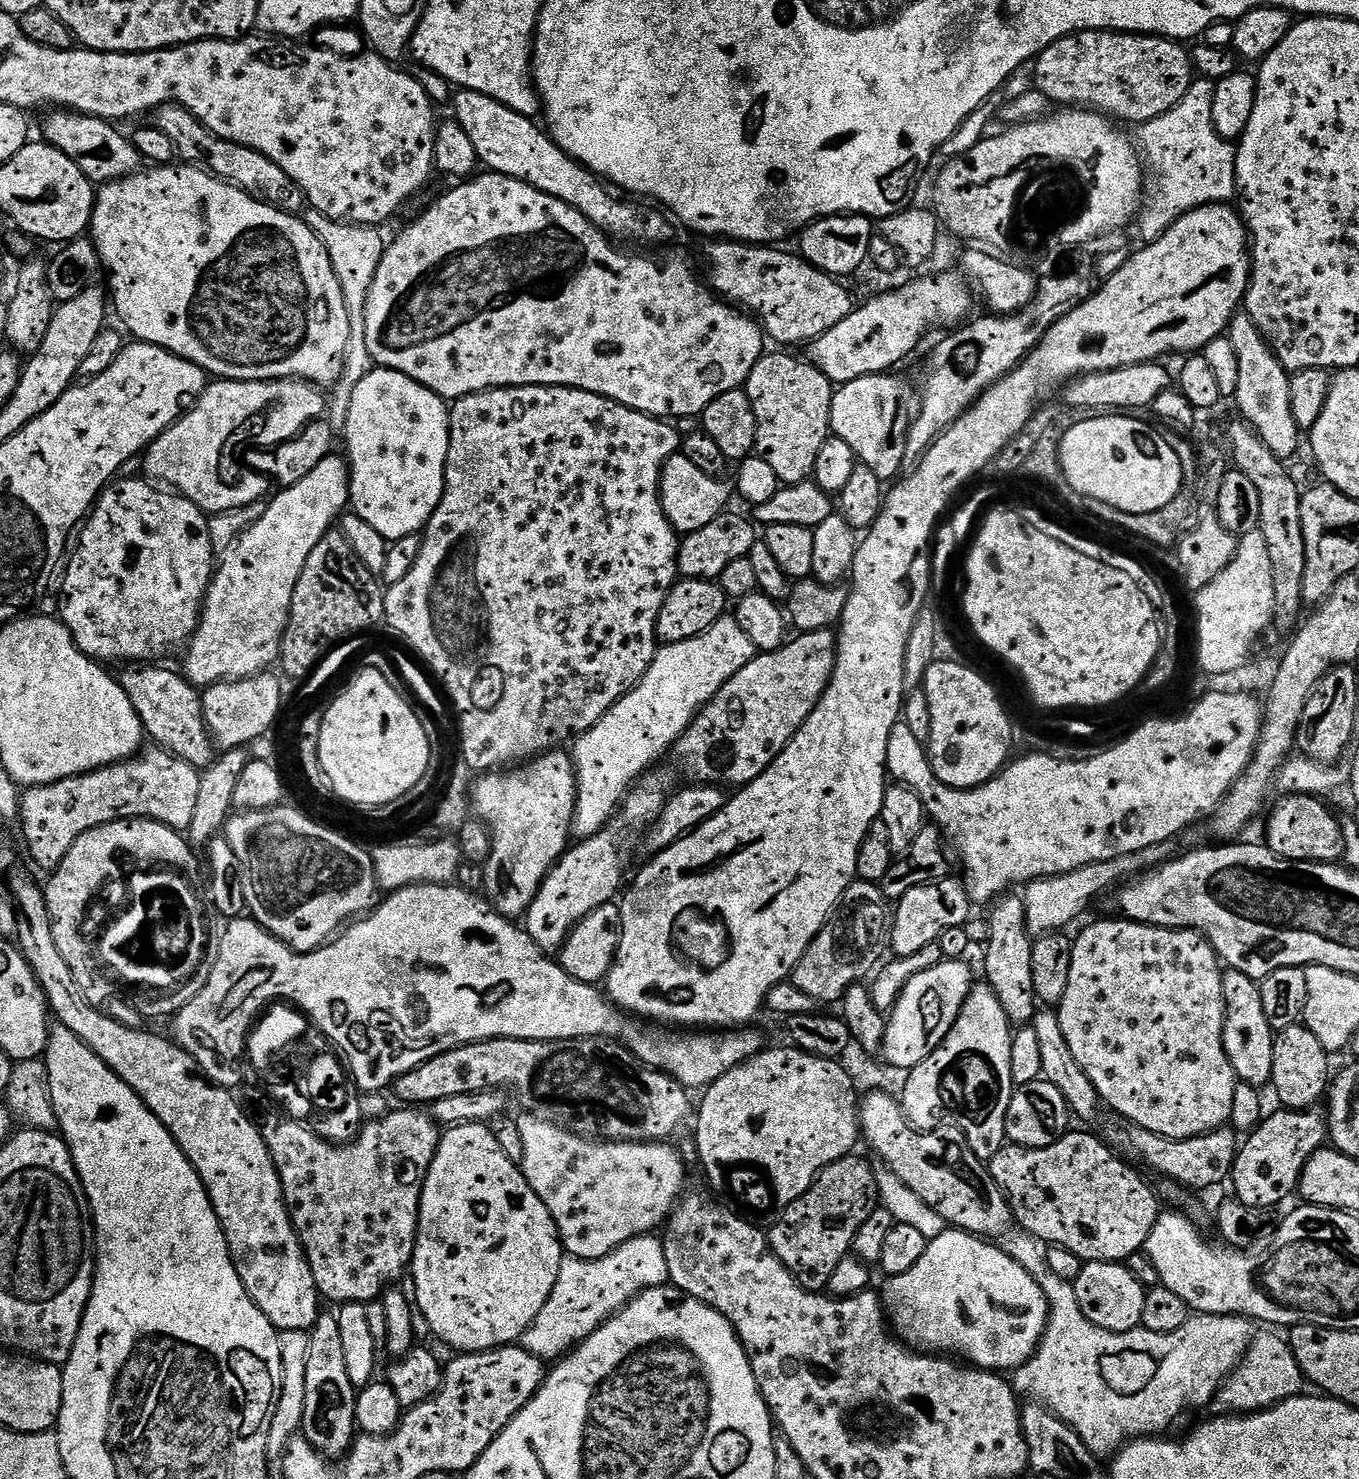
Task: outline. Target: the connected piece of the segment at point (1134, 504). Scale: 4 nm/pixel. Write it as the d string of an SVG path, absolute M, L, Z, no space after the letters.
M1126 417L1092 418L1072 426L1062 438L1061 469L1065 480L1078 495L1098 499L1128 515L1150 514L1172 502L1185 487L1184 467L1179 451L1164 436L1159 436L1150 423Z

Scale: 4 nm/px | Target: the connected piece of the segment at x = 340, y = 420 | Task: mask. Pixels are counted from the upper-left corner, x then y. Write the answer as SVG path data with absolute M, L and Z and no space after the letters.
M309 207L303 213L302 219L305 224L314 230L318 242L326 246L326 254L330 254L330 262L334 266L334 274L338 274L338 286L342 286L342 298L346 298L346 314L350 314L350 342L348 343L348 355L344 358L344 372L340 375L338 383L335 385L336 393L330 396L330 403L326 408L326 419L333 432L340 434L348 427L346 414L350 410L348 399L354 394L354 386L366 378L366 374L371 372L374 361L370 350L366 350L366 298L370 298L370 286L374 286L374 274L378 274L378 266L384 257L386 239L379 227L370 224L346 224L343 220L332 220L326 214L322 214L318 209Z

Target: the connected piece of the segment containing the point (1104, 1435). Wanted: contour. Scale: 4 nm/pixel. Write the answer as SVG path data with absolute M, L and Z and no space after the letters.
M1016 1230L1003 1237L1002 1247L1006 1255L1014 1258L1014 1262L1021 1264L1035 1278L1038 1286L1042 1286L1042 1294L1046 1294L1046 1302L1048 1303L1048 1324L1044 1327L1044 1336L1040 1339L1040 1345L1036 1348L1036 1353L1027 1362L1015 1369L1013 1376L1016 1377L1011 1377L1010 1383L1021 1397L1028 1396L1024 1398L1043 1404L1045 1408L1050 1409L1058 1418L1062 1418L1062 1422L1069 1424L1078 1434L1078 1438L1082 1438L1082 1442L1086 1442L1088 1449L1098 1458L1111 1458L1115 1456L1133 1438L1156 1438L1161 1434L1167 1433L1164 1431L1183 1414L1184 1407L1187 1404L1193 1404L1196 1408L1202 1407L1203 1404L1206 1404L1206 1406L1211 1405L1216 1397L1216 1393L1221 1388L1221 1384L1239 1367L1241 1360L1252 1344L1254 1337L1254 1329L1252 1330L1254 1328L1253 1321L1242 1316L1205 1316L1203 1314L1192 1314L1189 1315L1186 1326L1182 1326L1182 1330L1174 1330L1174 1334L1154 1334L1150 1330L1146 1330L1143 1326L1135 1328L1133 1332L1102 1330L1098 1326L1094 1326L1082 1314L1082 1310L1078 1306L1078 1298L1074 1291L1073 1281L1058 1278L1058 1274L1054 1274L1050 1270L1046 1248L1041 1241L1030 1235L1029 1232Z

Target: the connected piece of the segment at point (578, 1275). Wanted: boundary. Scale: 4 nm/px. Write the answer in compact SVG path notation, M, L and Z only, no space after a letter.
M656 1234L622 1242L622 1246L597 1260L579 1260L577 1256L565 1255L558 1270L558 1282L554 1282L546 1306L542 1306L538 1318L534 1318L522 1337L522 1346L539 1360L559 1361L624 1309L635 1296L651 1288L663 1288L668 1283L664 1241Z

